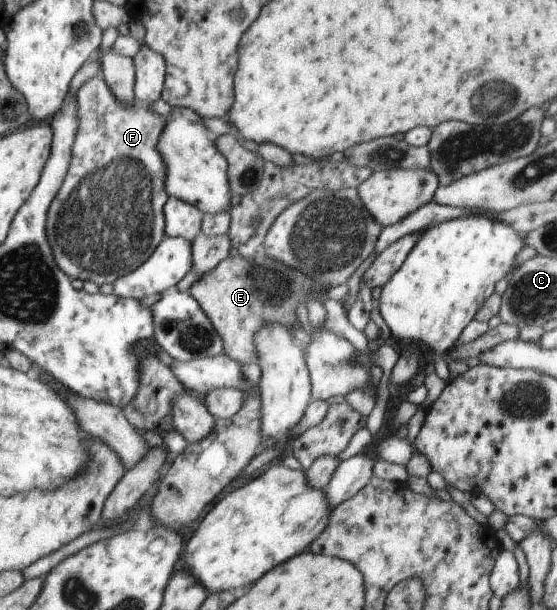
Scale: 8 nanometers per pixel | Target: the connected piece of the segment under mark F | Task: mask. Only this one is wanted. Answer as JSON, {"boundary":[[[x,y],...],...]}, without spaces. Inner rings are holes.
{"boundary":[[[102,75],[87,80],[78,89],[77,103],[79,104],[77,135],[72,147],[72,156],[66,178],[62,181],[58,194],[54,197],[47,214],[46,234],[48,242],[54,253],[55,261],[72,280],[79,278],[83,281],[90,280],[101,285],[112,285],[113,282],[133,270],[136,270],[143,262],[146,262],[158,243],[165,237],[165,216],[164,205],[170,198],[165,189],[166,165],[162,160],[162,155],[157,148],[157,140],[165,127],[165,118],[152,112],[150,106],[139,104],[138,102],[130,107],[121,105],[114,96],[110,87],[106,84]]]}

